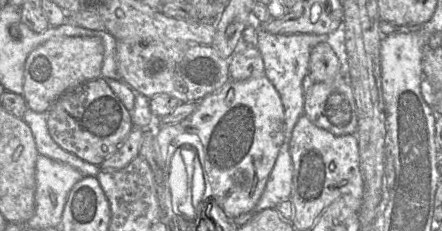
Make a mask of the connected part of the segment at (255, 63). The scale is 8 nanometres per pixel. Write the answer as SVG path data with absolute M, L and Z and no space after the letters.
M255 47L235 51L228 61L230 80L246 81L265 76L263 58Z

